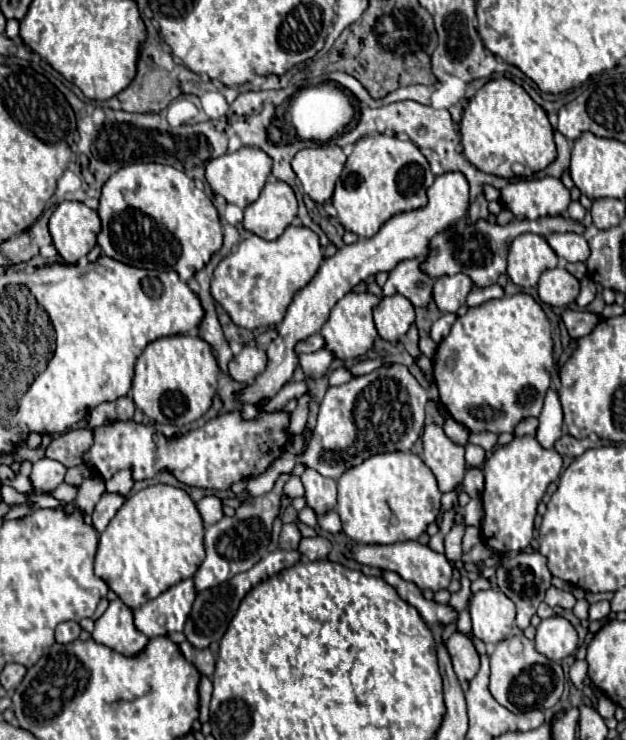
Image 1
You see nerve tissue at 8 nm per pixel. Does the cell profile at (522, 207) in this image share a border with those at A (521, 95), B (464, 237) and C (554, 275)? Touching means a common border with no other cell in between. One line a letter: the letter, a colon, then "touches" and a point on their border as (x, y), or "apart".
A: touches (524, 177)
B: touches (522, 218)
C: apart

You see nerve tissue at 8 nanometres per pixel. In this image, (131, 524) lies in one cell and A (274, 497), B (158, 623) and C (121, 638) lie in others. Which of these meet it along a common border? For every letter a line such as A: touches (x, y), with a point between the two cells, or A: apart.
A: touches (205, 553)
B: touches (164, 591)
C: touches (125, 604)

